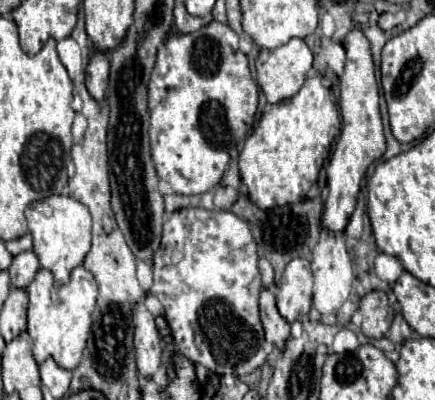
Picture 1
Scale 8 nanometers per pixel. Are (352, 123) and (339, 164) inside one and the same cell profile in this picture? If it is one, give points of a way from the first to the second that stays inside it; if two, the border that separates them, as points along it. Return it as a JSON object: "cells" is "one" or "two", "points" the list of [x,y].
{"cells":"one","points":[[343,165]]}

